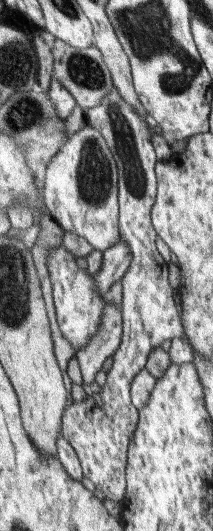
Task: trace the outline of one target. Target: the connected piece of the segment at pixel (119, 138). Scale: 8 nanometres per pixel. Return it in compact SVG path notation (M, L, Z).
M113 87L105 97L103 97L103 101L99 103L96 107L91 108L85 108L84 113L86 118L88 119L89 124L91 124L91 127L95 127L97 131L103 135L103 139L106 141L106 144L108 145L109 150L111 150L111 154L113 154L113 159L116 161L116 166L118 167L118 210L119 210L119 219L118 219L118 225L119 225L119 232L120 232L120 240L123 240L125 244L127 244L127 248L131 250L132 259L131 259L131 265L129 265L129 268L125 272L125 275L120 279L121 284L123 285L123 298L122 298L122 341L119 345L119 348L115 351L115 354L113 355L113 364L111 364L111 369L107 371L107 380L105 384L101 387L101 391L99 393L93 393L87 394L87 398L85 400L81 400L81 402L77 402L77 404L72 403L71 405L68 405L65 411L63 411L63 417L62 417L62 424L61 424L61 436L58 436L56 440L56 446L57 446L57 457L59 461L61 462L61 465L67 470L67 473L75 480L79 481L85 481L88 486L92 488L97 488L97 490L101 490L103 494L106 495L107 498L114 500L115 502L119 501L124 498L125 492L126 492L126 464L127 464L127 457L128 457L128 448L129 443L131 442L131 437L133 436L133 433L135 433L135 427L137 427L138 422L138 408L132 403L132 398L130 397L130 386L132 383L132 380L134 376L143 368L146 366L147 358L149 356L149 353L152 351L152 349L156 349L157 346L161 346L165 340L172 340L172 338L185 338L185 340L189 341L189 344L191 344L191 341L189 338L187 338L187 335L185 334L185 331L183 330L183 323L181 323L181 317L179 316L179 310L177 310L177 306L175 305L175 300L173 299L173 291L174 289L170 286L170 283L168 282L168 264L167 262L161 257L159 254L159 251L157 251L157 247L155 247L155 240L157 240L157 234L154 226L152 225L151 221L151 212L152 207L154 206L154 203L156 202L156 192L157 192L157 180L156 180L156 171L155 166L158 163L156 160L156 151L154 150L154 146L152 144L152 138L151 138L151 129L149 128L149 125L133 111L133 107L119 95L119 91Z

